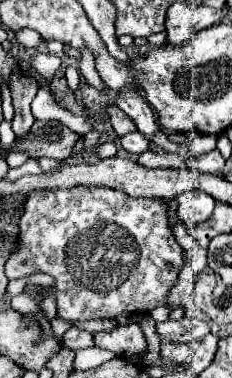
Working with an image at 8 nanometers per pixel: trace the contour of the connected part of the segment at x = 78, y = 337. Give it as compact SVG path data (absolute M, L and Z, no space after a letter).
M72 327L72 329L68 329L68 331L64 333L62 343L64 343L64 347L68 347L68 349L72 349L72 351L78 351L78 349L92 347L92 345L94 345L94 339L92 339L92 335L90 335L88 331L84 331L84 329L80 329L80 327Z

